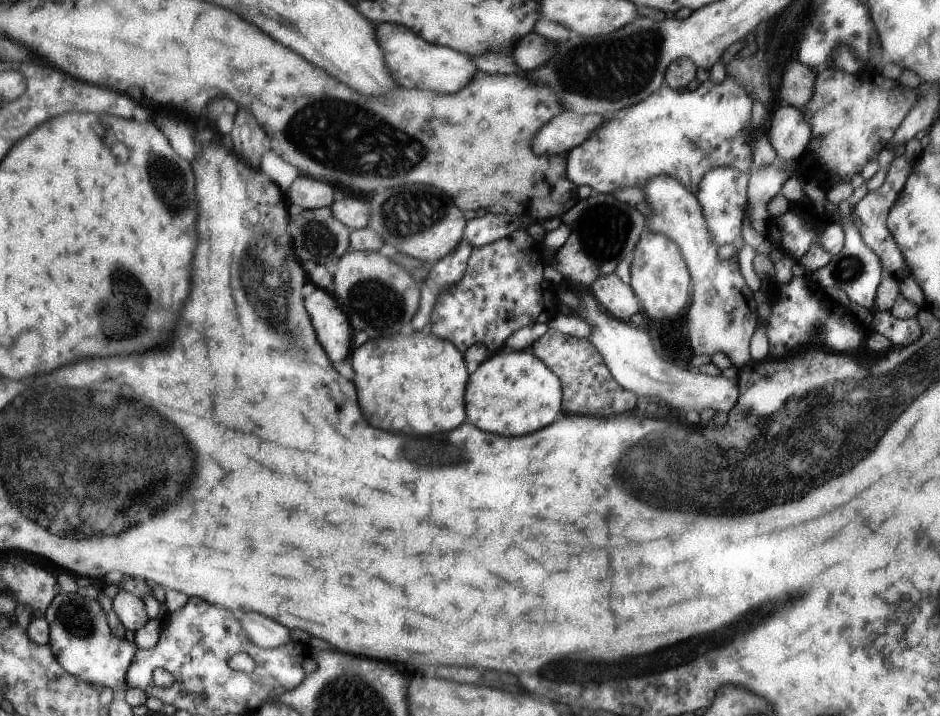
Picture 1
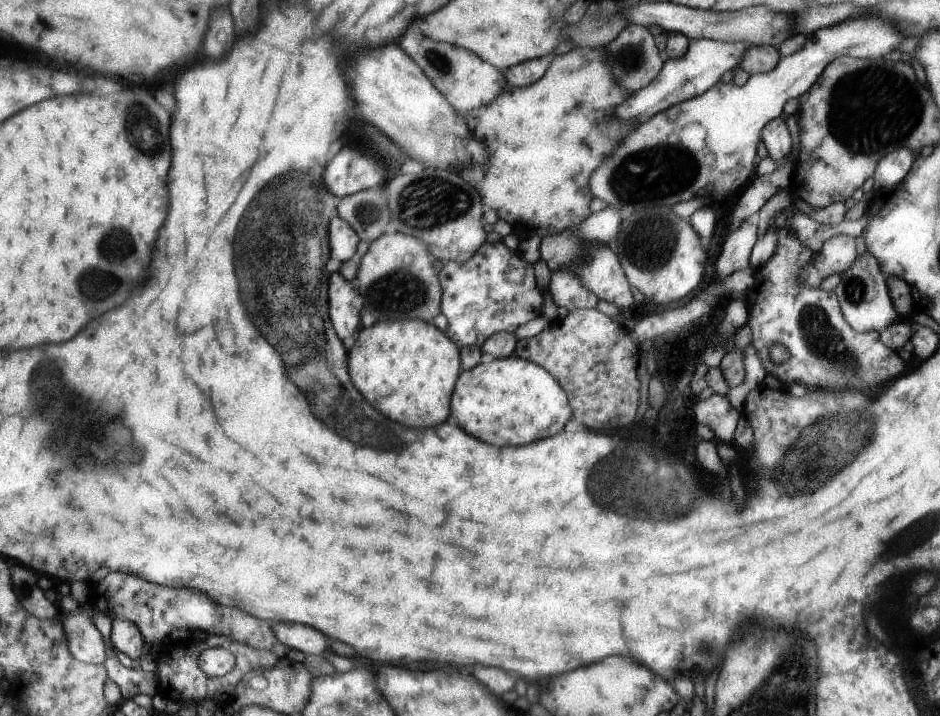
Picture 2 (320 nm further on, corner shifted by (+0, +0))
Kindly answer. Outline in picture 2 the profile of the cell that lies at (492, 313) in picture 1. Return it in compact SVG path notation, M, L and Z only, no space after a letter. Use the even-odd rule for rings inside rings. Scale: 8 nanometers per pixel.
M501 241L485 243L465 262L447 261L437 274L440 274L440 286L443 288L441 314L447 320L445 334L457 347L480 347L493 334L502 331L514 333L521 324L541 316L543 298L533 278L533 264L525 262L515 252L507 250Z

